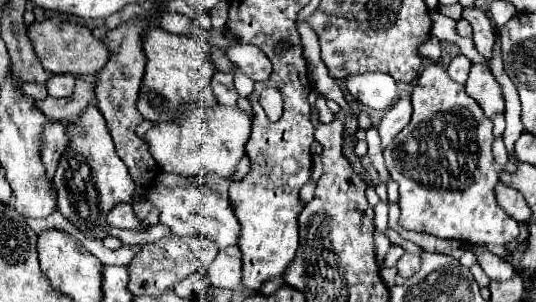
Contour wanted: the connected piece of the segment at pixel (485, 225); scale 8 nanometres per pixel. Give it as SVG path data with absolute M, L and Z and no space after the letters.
M428 64L416 80L412 92L412 120L384 150L384 162L390 176L400 184L400 226L406 230L428 232L438 238L456 238L468 244L500 244L514 242L520 234L520 224L504 214L504 208L496 202L494 188L498 184L500 166L492 154L492 122L484 116L478 102L470 98L462 84L452 82L448 72L440 64Z

